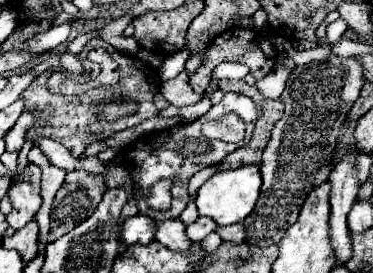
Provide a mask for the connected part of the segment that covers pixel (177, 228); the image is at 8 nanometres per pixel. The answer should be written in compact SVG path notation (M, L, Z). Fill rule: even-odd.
M180 219L156 223L156 239L172 251L192 253L192 241L186 235L186 225Z

